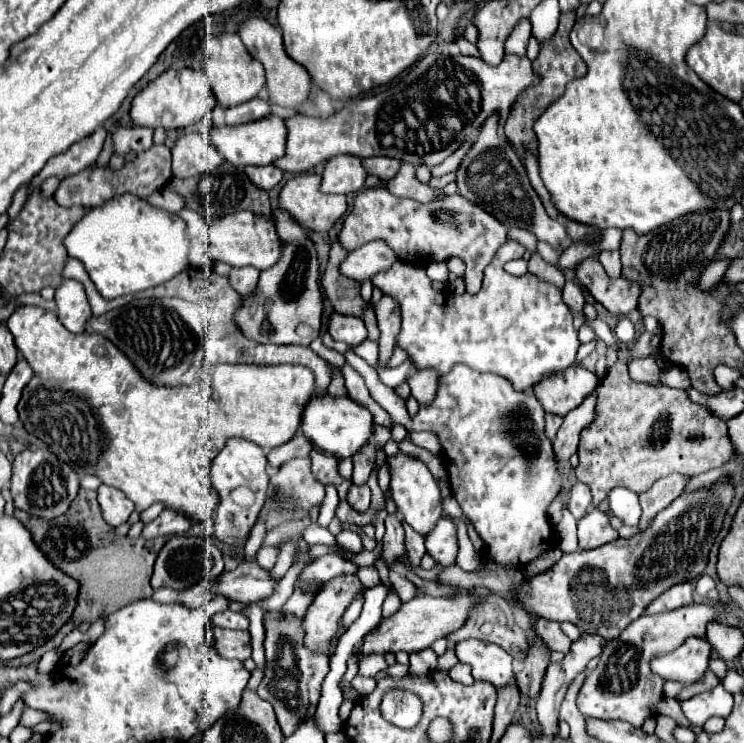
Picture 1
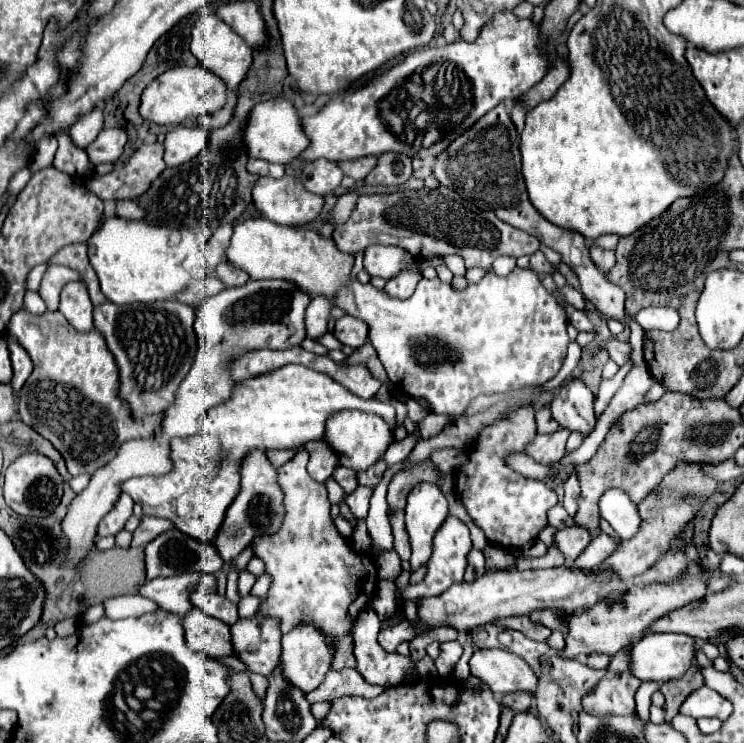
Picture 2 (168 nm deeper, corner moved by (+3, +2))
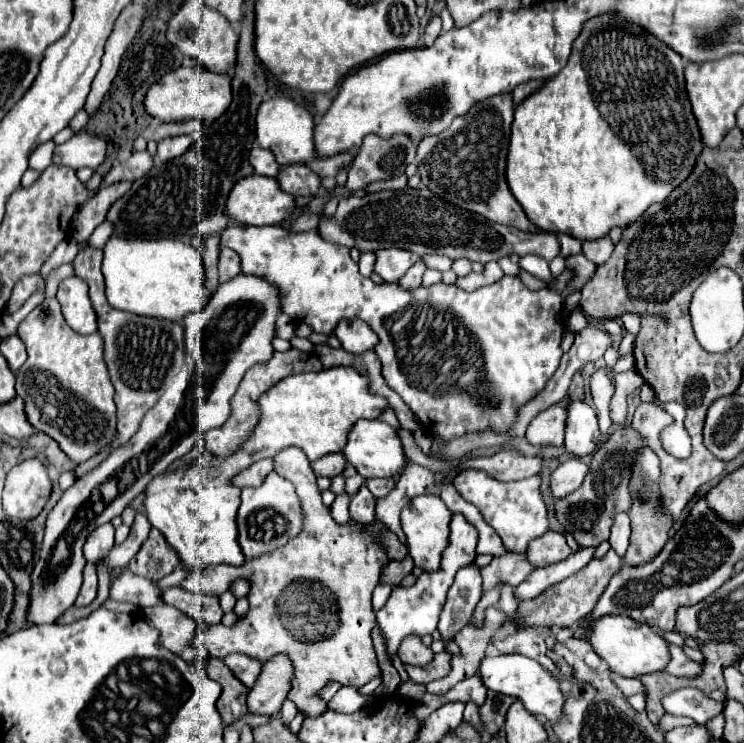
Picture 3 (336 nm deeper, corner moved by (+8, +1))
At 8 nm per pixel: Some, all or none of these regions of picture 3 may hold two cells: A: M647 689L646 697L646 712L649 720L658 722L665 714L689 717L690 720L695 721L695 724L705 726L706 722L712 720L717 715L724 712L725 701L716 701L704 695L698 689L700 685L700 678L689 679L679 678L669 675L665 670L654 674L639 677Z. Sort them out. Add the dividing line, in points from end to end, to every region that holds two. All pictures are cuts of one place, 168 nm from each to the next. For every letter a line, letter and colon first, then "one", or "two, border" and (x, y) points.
A: two, border (697, 688), (684, 687), (670, 692), (661, 701), (661, 705), (666, 713)

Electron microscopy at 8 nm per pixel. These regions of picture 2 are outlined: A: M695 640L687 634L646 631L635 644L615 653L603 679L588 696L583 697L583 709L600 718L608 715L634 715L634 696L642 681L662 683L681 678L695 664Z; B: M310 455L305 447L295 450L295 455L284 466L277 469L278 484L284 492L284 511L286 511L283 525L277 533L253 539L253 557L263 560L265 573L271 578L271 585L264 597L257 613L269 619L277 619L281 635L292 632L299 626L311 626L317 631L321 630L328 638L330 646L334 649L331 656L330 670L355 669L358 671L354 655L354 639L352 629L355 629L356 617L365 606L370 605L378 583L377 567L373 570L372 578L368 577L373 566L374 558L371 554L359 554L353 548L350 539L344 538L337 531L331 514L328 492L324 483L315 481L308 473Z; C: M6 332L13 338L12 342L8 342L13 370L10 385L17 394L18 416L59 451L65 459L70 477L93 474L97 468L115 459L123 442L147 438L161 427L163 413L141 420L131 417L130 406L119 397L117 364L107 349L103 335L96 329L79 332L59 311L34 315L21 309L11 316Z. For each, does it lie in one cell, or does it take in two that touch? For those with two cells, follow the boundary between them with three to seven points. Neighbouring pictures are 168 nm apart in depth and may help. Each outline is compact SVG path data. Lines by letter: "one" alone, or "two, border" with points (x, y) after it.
A: two, border (627, 648), (629, 668), (641, 681)
B: one
C: two, border (13, 338), (26, 351), (32, 363), (32, 369), (17, 394)

